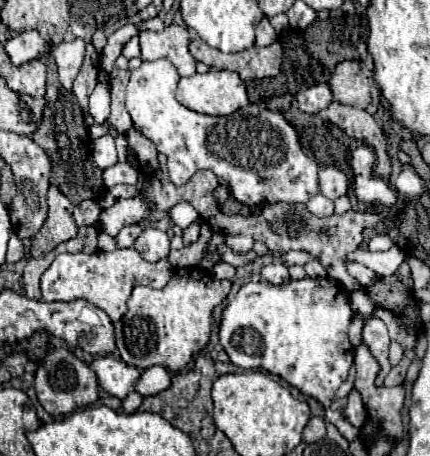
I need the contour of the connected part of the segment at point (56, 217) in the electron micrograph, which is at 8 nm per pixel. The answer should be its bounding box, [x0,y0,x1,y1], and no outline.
[30,188,78,258]

